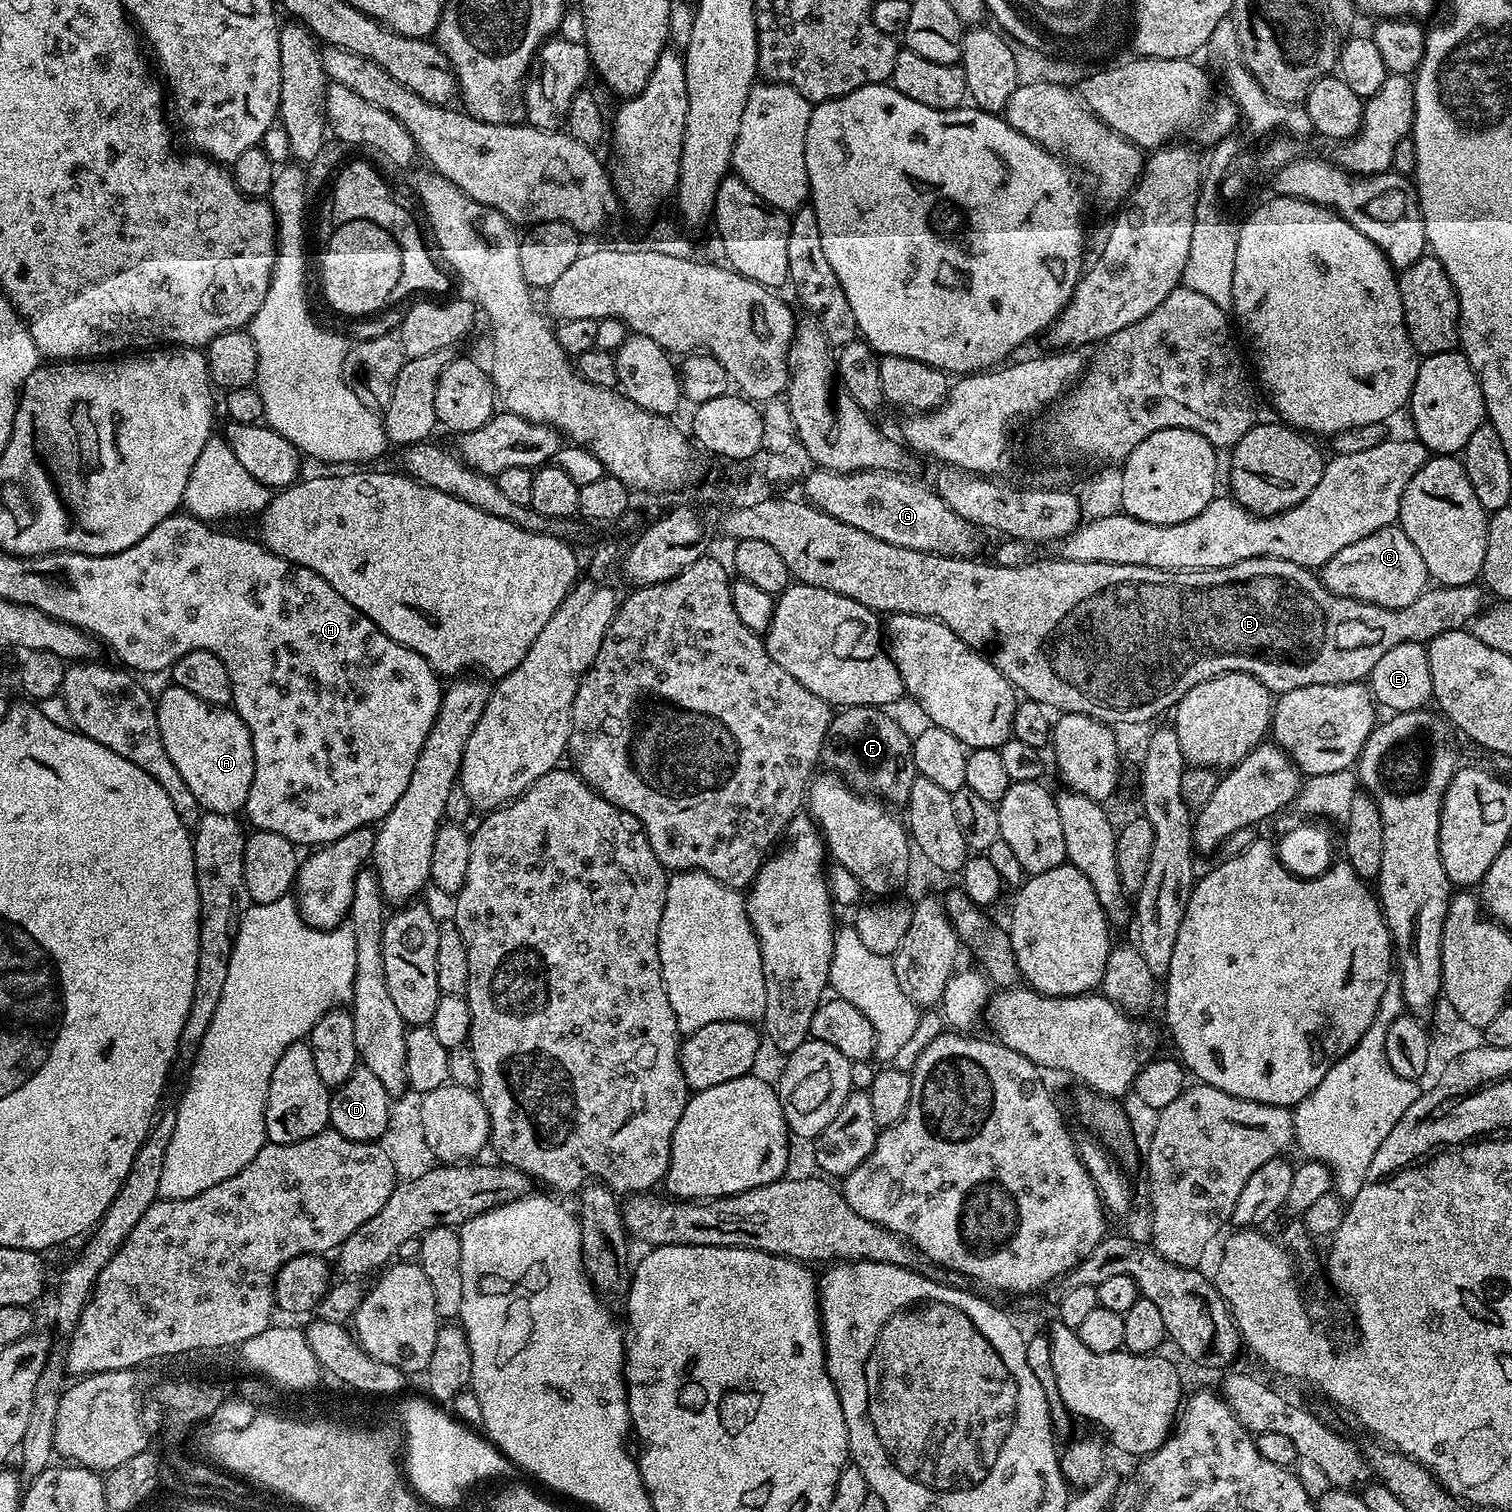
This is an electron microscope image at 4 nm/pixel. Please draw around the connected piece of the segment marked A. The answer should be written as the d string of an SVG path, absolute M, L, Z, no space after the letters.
M168 686L156 700L156 717L162 746L201 809L205 813L239 813L250 794L250 782L254 782L254 746L238 713L228 706L202 702L190 690Z

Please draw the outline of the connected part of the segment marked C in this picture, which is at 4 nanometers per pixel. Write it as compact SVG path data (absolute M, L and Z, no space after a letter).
M1398 526L1374 530L1362 542L1338 550L1330 562L1319 569L1320 580L1334 594L1349 596L1355 600L1365 600L1383 608L1405 608L1410 606L1429 587L1430 577L1422 554L1414 550L1414 542Z

